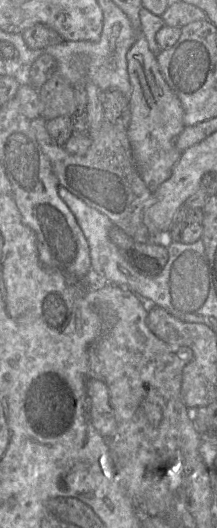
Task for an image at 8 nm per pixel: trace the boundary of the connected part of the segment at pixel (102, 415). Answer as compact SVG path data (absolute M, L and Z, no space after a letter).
M89 379L87 394L93 426L103 437L111 438L116 432L117 423L104 380Z

